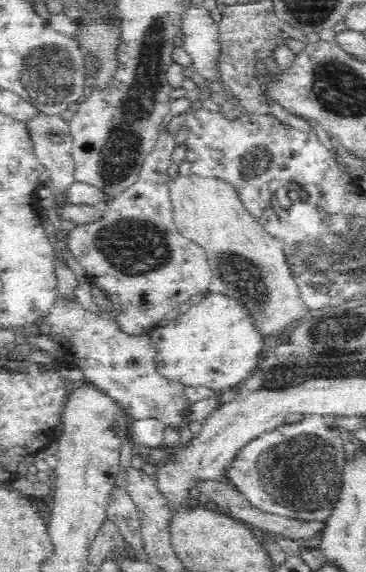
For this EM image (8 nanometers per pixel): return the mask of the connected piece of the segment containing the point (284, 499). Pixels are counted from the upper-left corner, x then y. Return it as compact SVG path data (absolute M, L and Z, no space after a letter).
M306 415L302 421L283 424L246 444L226 470L231 484L257 508L292 519L325 520L331 516L342 489L345 451L336 416Z

